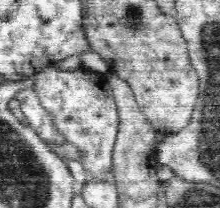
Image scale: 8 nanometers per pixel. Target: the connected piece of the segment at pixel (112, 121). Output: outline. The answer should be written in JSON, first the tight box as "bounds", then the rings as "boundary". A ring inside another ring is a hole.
{"bounds":[34,65,120,179],"boundary":[[[47,65],[39,73],[34,73],[34,92],[41,107],[52,117],[54,130],[66,141],[82,152],[85,170],[95,179],[113,179],[113,152],[120,119],[118,107],[108,87],[105,75],[78,70],[59,70]]]}

